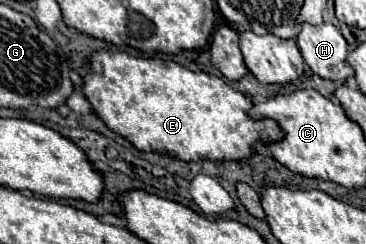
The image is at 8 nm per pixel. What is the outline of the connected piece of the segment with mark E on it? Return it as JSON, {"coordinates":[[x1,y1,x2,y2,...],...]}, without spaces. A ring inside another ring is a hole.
{"coordinates":[[100,50,92,56,92,74,84,76,84,94,92,102,94,112,116,134,130,140,138,150,158,152,180,158,182,162,212,160,248,160,258,144,270,144,284,138,282,128,272,118,252,118,248,110,254,106,252,98,244,92,232,90,222,78,214,74,196,74,172,60,160,58,134,58,126,52]]}

